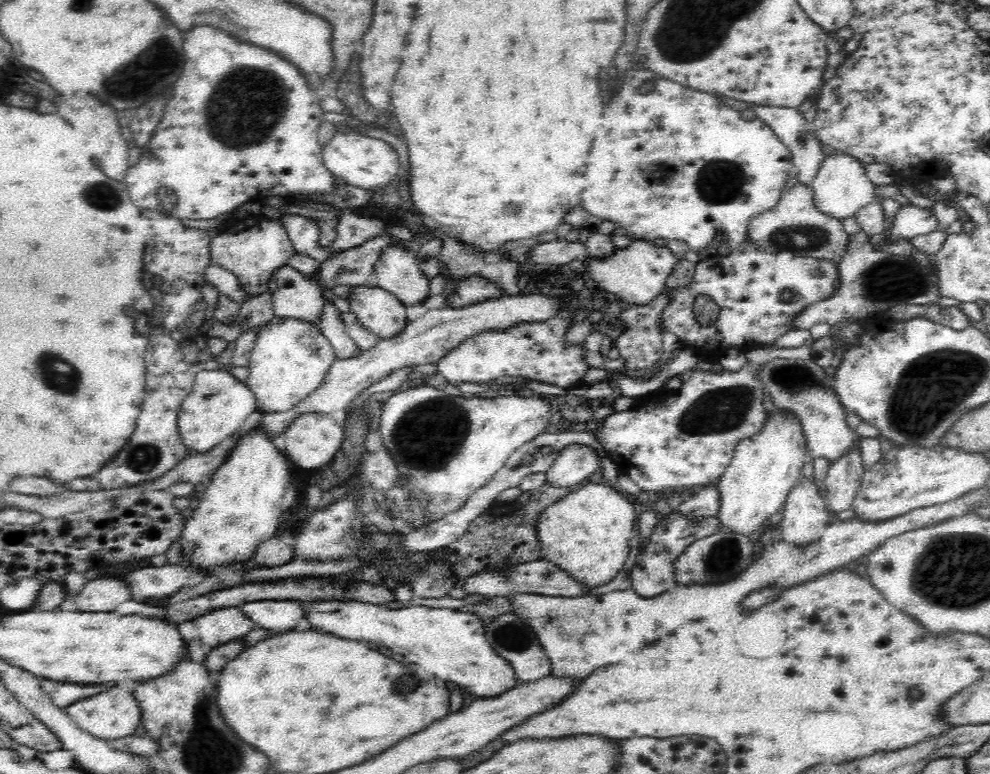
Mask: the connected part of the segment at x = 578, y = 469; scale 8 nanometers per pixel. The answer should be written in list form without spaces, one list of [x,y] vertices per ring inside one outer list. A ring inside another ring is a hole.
[[[571,444],[558,453],[556,460],[545,472],[545,484],[575,488],[583,480],[592,476],[598,467],[600,467],[600,457],[592,447]]]

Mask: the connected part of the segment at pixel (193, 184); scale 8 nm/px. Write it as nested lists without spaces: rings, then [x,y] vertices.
[[[196,26],[192,32],[188,32],[186,34],[186,38],[183,40],[183,49],[184,49],[184,72],[180,74],[180,82],[176,82],[176,90],[175,93],[172,93],[172,96],[168,98],[167,105],[164,106],[163,117],[160,118],[159,125],[155,128],[154,134],[152,138],[147,142],[144,147],[139,148],[139,157],[138,160],[132,163],[131,167],[126,172],[126,176],[124,176],[124,184],[128,187],[128,194],[130,195],[131,201],[141,210],[152,209],[153,211],[161,211],[164,210],[162,204],[158,199],[158,188],[171,188],[172,192],[177,196],[177,202],[170,208],[169,215],[175,219],[177,218],[190,218],[192,220],[208,220],[214,218],[214,216],[220,216],[224,214],[229,214],[237,210],[240,206],[244,206],[245,202],[252,202],[252,198],[264,198],[264,195],[269,196],[279,196],[284,197],[286,200],[291,200],[294,194],[310,194],[315,195],[318,193],[328,193],[334,192],[336,190],[336,181],[334,181],[335,175],[333,175],[323,163],[323,158],[321,157],[322,145],[318,141],[318,135],[316,135],[317,130],[320,128],[320,124],[324,121],[324,112],[322,112],[322,108],[320,107],[320,97],[316,95],[315,91],[310,90],[310,86],[305,79],[305,75],[303,72],[291,62],[286,62],[286,60],[282,60],[278,54],[272,54],[272,52],[268,52],[268,50],[260,50],[258,46],[250,46],[250,44],[244,44],[244,42],[236,42],[234,38],[230,38],[228,34],[224,34],[224,32],[220,32],[220,30],[214,30],[214,28],[208,28],[208,26]]]

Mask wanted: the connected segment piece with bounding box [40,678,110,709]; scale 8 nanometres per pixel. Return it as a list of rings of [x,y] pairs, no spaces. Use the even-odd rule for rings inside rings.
[[[41,678],[40,686],[46,694],[50,695],[54,705],[61,709],[65,709],[73,702],[100,694],[104,690],[110,690],[110,688],[106,688],[107,685],[105,684],[100,684],[100,686],[92,683],[90,683],[90,686],[86,686],[86,684],[66,684],[66,682],[46,678]]]

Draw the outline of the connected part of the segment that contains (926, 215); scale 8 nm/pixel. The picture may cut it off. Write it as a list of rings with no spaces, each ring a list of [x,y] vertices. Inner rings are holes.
[[[909,203],[901,206],[893,217],[889,237],[884,244],[892,244],[892,242],[898,242],[904,238],[911,239],[921,234],[928,234],[936,231],[937,228],[938,221],[932,209],[919,208]]]

